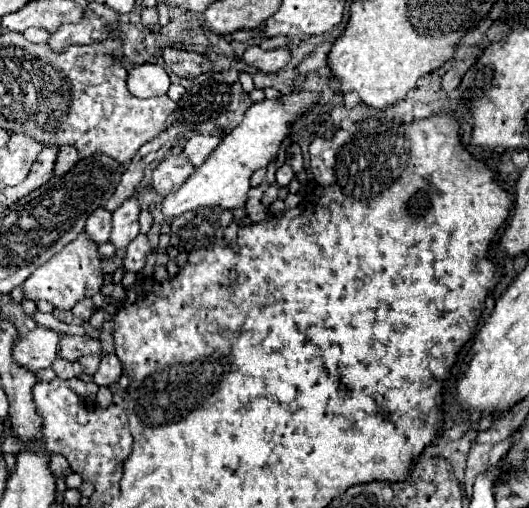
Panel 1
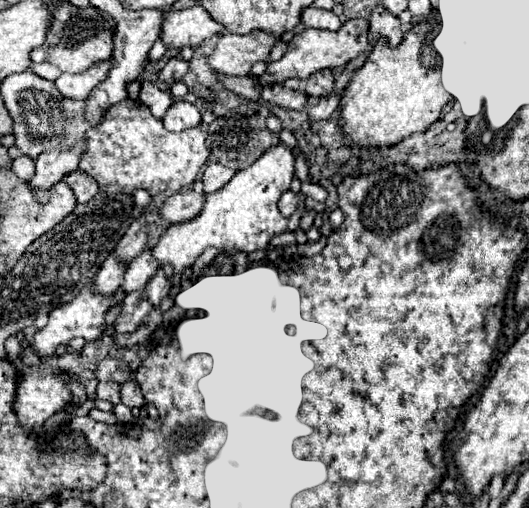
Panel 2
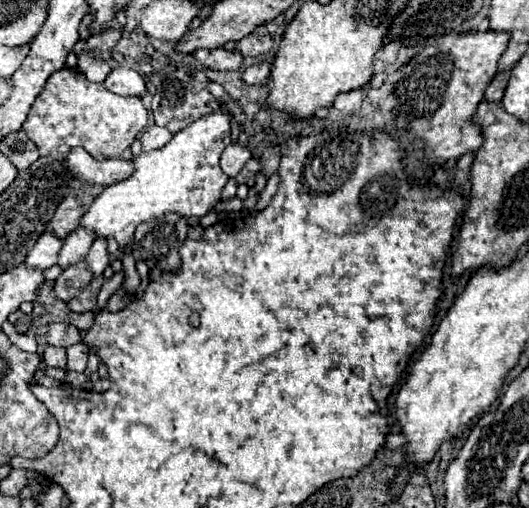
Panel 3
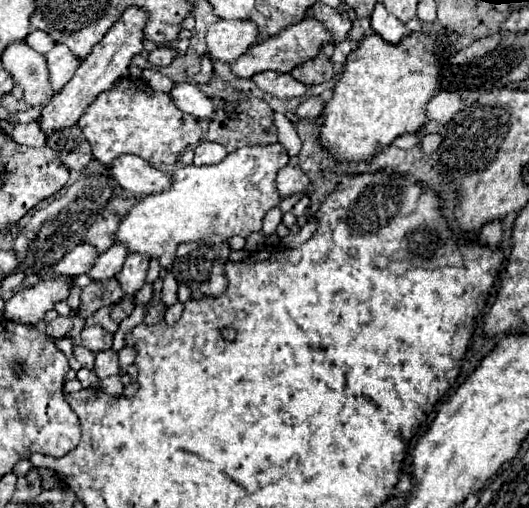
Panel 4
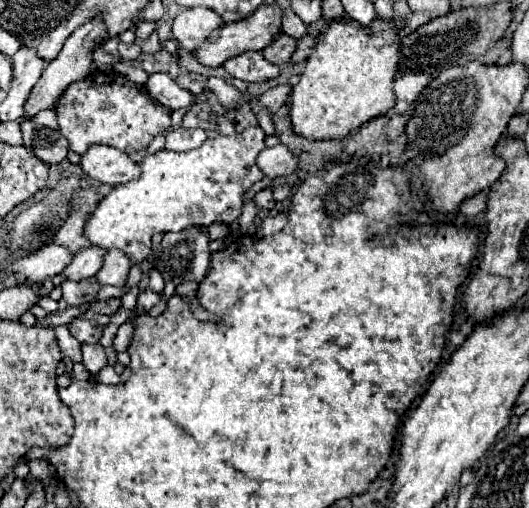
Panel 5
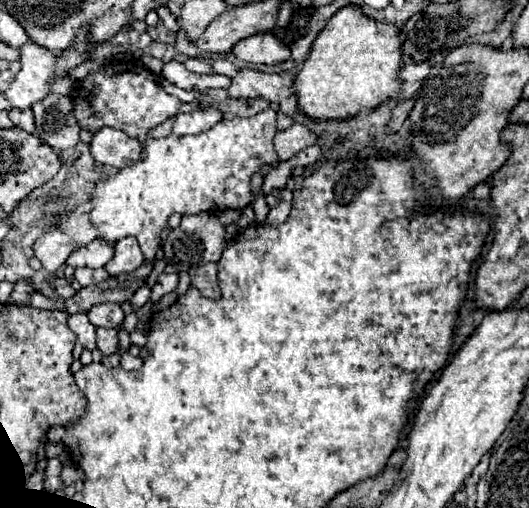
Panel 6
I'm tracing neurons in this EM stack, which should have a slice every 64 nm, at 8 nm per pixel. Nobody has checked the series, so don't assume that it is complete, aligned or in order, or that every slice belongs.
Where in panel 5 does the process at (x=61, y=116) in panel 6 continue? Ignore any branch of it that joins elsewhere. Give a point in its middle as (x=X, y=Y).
(x=41, y=134)

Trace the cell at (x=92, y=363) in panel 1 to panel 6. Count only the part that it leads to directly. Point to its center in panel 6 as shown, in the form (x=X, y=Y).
(x=85, y=332)

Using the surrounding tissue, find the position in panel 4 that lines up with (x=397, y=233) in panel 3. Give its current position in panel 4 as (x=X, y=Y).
(x=441, y=276)

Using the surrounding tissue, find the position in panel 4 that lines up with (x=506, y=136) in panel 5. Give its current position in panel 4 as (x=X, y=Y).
(x=528, y=169)

